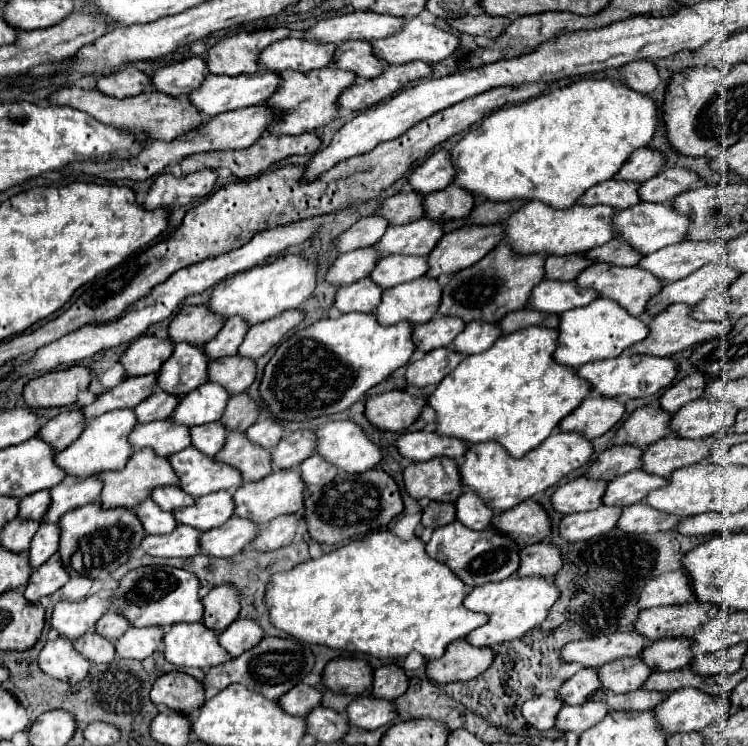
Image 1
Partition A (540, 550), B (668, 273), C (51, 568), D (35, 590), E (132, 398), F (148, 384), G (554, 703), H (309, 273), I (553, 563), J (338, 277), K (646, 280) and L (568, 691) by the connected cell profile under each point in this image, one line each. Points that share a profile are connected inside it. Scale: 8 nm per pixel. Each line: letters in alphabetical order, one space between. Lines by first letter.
A I
B
C D
E F
G
H
J
K
L

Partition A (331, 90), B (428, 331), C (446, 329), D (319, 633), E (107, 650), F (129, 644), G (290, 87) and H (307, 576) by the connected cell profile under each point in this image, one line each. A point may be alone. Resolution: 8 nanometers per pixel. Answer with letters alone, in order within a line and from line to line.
A G
B C
D H
E
F

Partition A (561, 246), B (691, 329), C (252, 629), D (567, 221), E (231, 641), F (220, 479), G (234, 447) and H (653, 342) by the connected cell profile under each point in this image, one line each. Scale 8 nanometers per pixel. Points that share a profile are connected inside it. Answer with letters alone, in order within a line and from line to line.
A D
B H
C E
F
G

